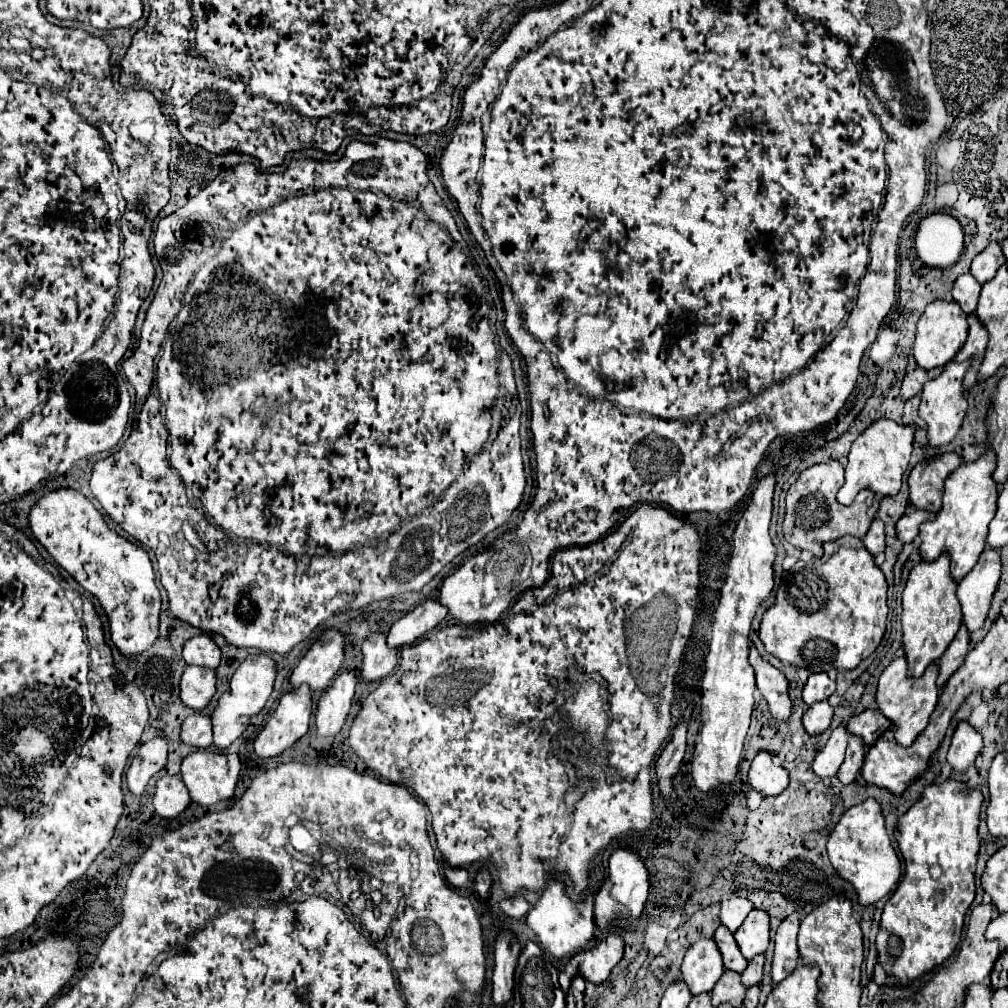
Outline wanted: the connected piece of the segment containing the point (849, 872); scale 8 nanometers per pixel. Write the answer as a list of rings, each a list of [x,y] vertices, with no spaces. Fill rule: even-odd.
[[[870,797],[860,805],[850,807],[838,825],[834,827],[830,839],[828,839],[828,855],[830,863],[838,871],[840,877],[850,881],[858,893],[858,901],[862,905],[870,905],[880,901],[884,895],[888,895],[900,881],[902,875],[902,863],[892,847],[890,835],[886,831],[884,813],[880,803]]]

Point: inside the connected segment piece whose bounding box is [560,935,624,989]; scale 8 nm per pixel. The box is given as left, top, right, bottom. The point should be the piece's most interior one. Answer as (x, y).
(595, 966)

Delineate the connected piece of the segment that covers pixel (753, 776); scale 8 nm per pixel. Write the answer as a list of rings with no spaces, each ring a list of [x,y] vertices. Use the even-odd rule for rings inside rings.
[[[760,751],[752,759],[752,765],[748,771],[748,781],[750,781],[752,789],[756,789],[758,793],[768,797],[768,795],[782,793],[788,787],[790,777],[774,753]]]

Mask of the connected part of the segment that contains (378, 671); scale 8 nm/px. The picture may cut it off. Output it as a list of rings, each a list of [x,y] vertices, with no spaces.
[[[376,633],[370,635],[362,645],[362,667],[360,667],[360,679],[364,683],[384,679],[392,673],[394,665],[398,663],[396,649],[390,649],[386,645],[386,637]]]

